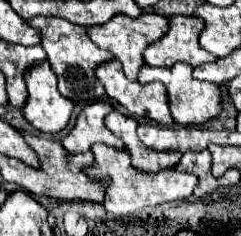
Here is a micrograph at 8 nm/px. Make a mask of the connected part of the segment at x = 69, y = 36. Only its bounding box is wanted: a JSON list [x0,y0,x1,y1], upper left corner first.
[28,17,114,99]

